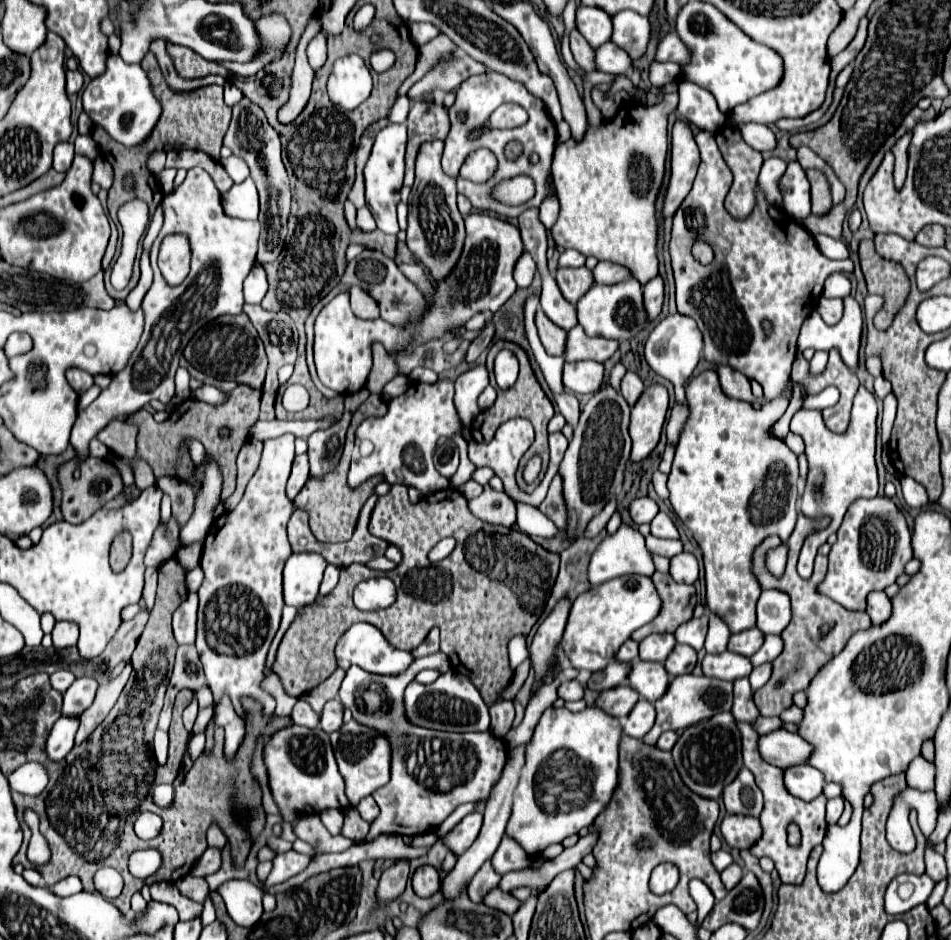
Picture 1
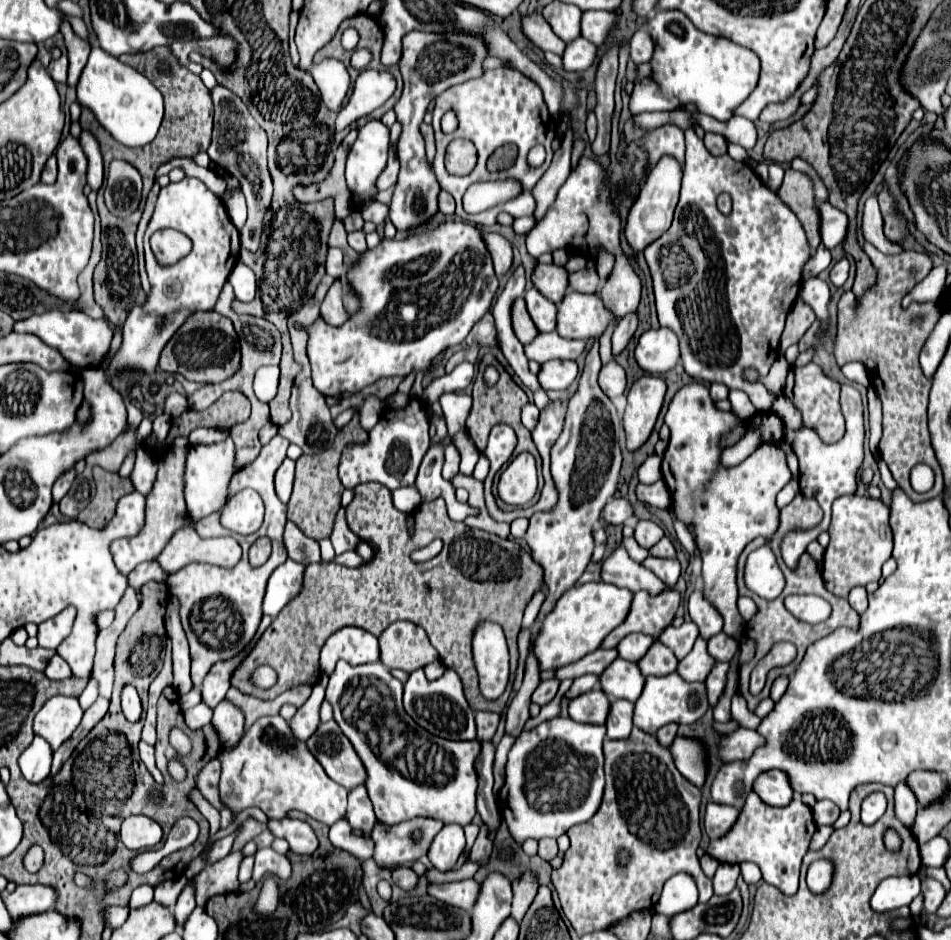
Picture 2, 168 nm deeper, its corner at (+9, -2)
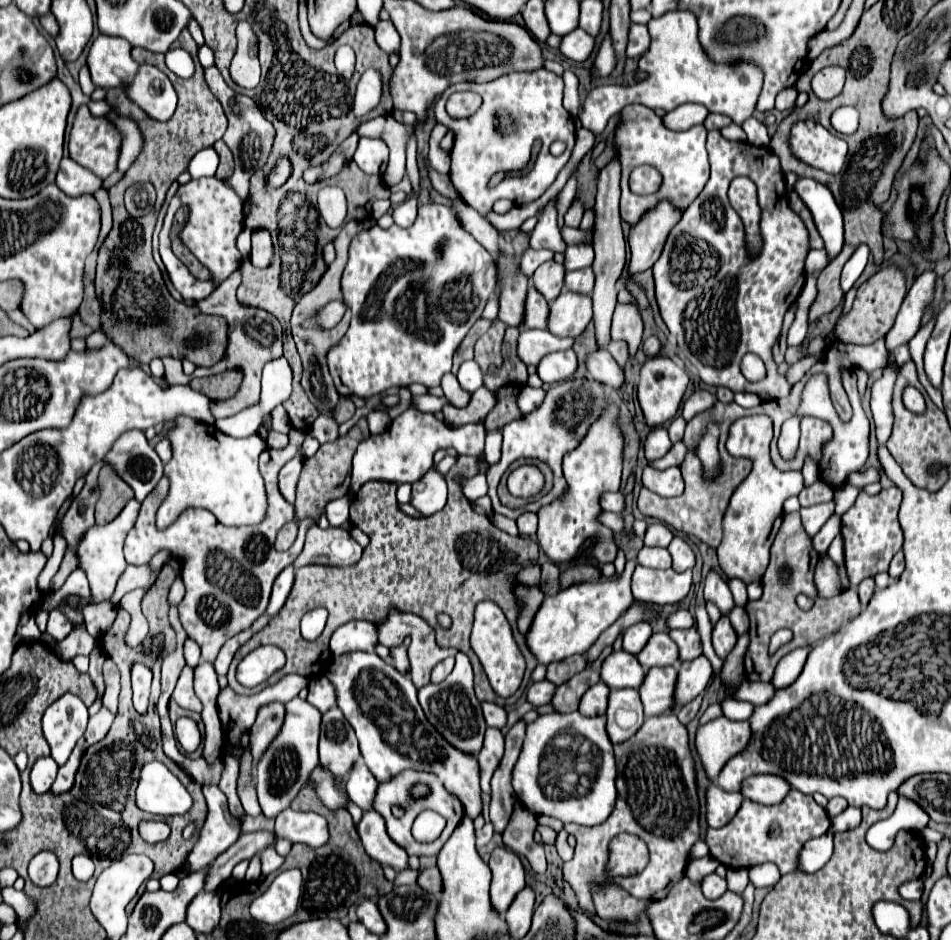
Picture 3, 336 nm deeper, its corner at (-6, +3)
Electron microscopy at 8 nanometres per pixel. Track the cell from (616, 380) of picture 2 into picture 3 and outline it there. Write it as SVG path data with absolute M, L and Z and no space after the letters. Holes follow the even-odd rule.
M600 349L600 351L594 351L590 357L588 357L588 373L600 381L602 385L610 387L610 389L620 389L624 385L624 367L620 367L616 363L616 359L606 351L606 349Z

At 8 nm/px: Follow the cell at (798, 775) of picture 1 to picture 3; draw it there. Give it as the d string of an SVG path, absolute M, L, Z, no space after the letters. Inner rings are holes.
M752 775L742 783L742 795L762 805L776 805L784 801L792 787L780 775Z

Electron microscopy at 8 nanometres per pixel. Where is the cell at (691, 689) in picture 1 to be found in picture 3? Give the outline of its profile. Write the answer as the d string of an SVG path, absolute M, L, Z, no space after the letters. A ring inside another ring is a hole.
M656 667L648 669L646 679L640 687L640 697L644 703L644 715L664 715L674 709L674 691L676 691L678 671L674 667Z

